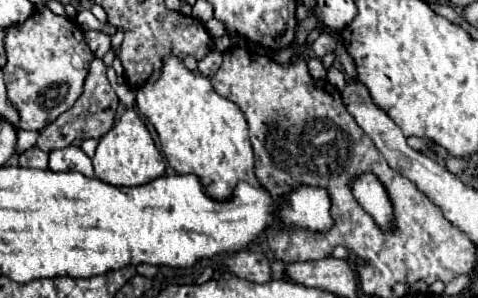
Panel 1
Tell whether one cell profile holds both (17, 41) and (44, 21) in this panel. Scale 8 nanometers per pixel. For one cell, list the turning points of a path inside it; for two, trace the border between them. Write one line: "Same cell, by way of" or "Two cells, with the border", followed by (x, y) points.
Same cell, by way of (36, 37)

